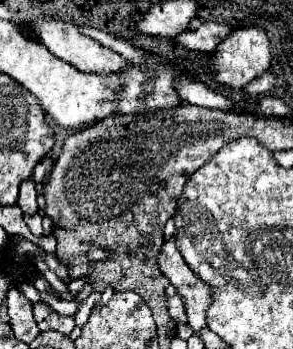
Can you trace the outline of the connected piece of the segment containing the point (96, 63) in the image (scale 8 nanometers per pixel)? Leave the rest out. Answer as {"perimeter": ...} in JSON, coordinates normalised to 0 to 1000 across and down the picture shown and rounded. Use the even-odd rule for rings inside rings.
{"perimeter":[[[133,60],[126,72],[113,72],[126,106],[154,123],[154,135],[195,158],[201,169],[229,175],[235,186],[249,186],[256,198],[270,198],[276,209],[331,209],[331,215],[379,215],[379,209],[413,209],[440,181],[427,163],[413,163],[406,152],[352,135],[338,117],[304,112],[290,100],[270,95],[270,83],[249,66],[222,66],[222,60]]]}

